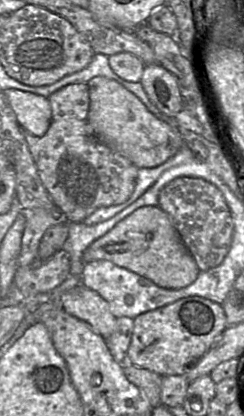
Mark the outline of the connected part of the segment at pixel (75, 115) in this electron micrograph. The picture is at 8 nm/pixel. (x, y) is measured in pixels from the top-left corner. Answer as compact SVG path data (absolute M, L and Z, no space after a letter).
M87 83L66 85L48 99L52 121L45 135L37 137L23 127L22 130L41 181L65 219L71 223L83 222L100 207L125 202L135 189L139 168L95 136L88 120Z

